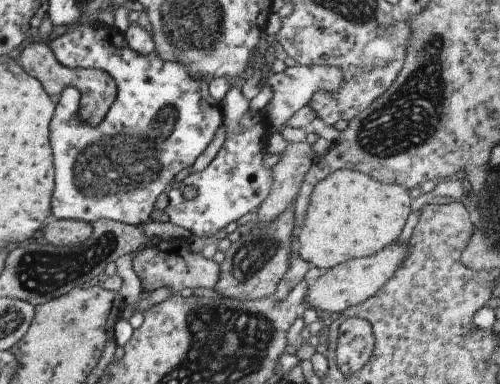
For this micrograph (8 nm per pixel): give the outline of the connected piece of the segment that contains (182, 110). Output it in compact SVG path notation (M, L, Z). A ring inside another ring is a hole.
M99 21L93 24L78 24L78 27L66 31L62 35L52 39L49 43L50 49L56 56L56 59L68 69L74 68L96 68L103 72L109 73L110 77L116 82L117 94L112 107L105 113L102 121L98 125L91 126L88 122L81 120L79 113L79 96L78 91L74 87L64 89L60 96L56 98L56 109L52 116L52 127L50 127L50 143L52 143L52 151L54 151L54 169L55 169L55 188L51 197L51 214L58 220L82 220L83 222L93 224L96 220L109 218L120 223L132 225L144 225L149 221L152 211L154 211L155 198L164 191L168 191L170 183L174 177L185 167L192 165L200 155L203 155L205 147L215 137L216 130L220 127L222 121L222 111L220 103L212 97L209 92L209 85L204 80L197 80L191 76L191 73L176 60L162 59L155 51L149 54L141 54L134 51L127 42L123 32L114 26L106 26Z

